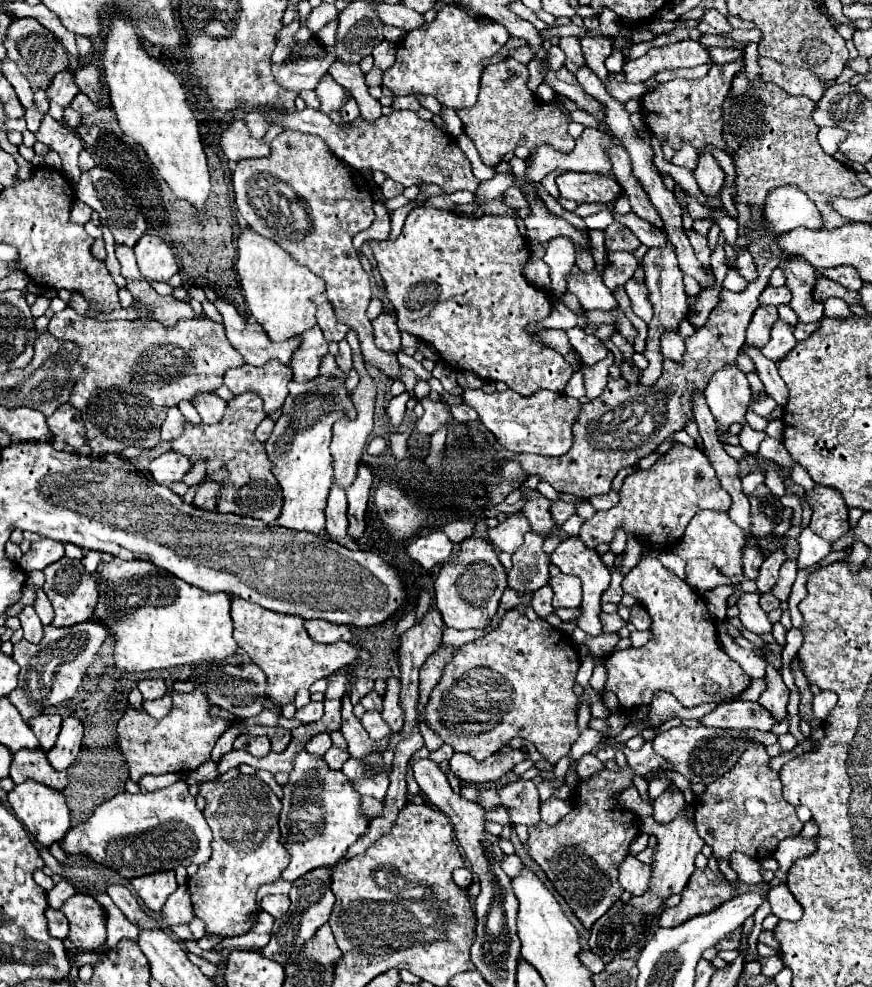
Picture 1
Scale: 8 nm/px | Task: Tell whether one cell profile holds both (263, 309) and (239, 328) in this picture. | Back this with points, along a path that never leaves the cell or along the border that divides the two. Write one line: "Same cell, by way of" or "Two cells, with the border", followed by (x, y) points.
Two cells, with the border (251, 318), (263, 326), (263, 329), (265, 329), (267, 335), (269, 335), (269, 337), (273, 341), (286, 341), (289, 337), (295, 335), (301, 336)

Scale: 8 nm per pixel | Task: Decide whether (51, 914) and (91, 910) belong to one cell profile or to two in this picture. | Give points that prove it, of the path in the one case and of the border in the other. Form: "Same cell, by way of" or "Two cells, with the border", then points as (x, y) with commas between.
Two cells, with the border (60, 910), (63, 912), (63, 915), (65, 915), (65, 917), (67, 917), (68, 919), (68, 938)

